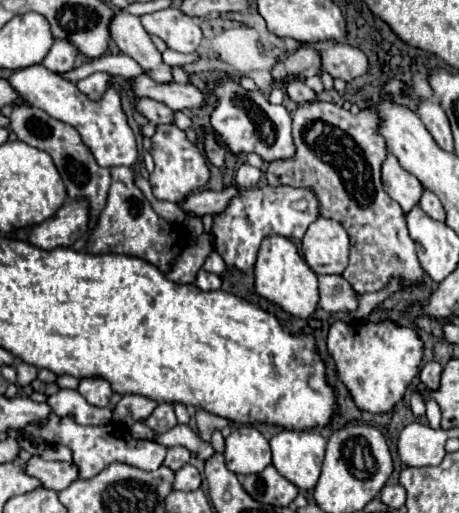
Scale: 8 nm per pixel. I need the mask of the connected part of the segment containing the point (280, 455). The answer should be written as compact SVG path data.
M282 430L270 440L272 448L272 466L294 486L300 490L310 490L316 486L320 478L320 466L324 460L324 446L326 440L318 432L308 432L308 430Z

